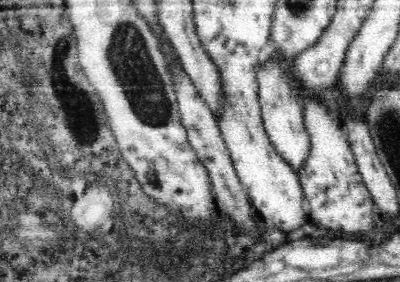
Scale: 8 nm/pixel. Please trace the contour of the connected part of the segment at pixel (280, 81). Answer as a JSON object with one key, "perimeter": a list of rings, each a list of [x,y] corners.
{"perimeter":[[[270,58],[264,65],[259,64],[257,68],[258,99],[263,125],[271,145],[298,176],[310,158],[311,140],[310,133],[306,130],[303,102],[296,95],[296,89],[294,89],[296,83],[283,72],[286,68],[287,66],[280,66],[280,63],[276,63]]]}

